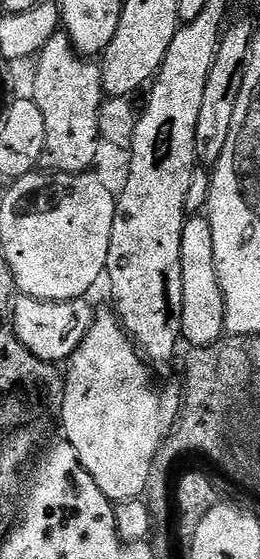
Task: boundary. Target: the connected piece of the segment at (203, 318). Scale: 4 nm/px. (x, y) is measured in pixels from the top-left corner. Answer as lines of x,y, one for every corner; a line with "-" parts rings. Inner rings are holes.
191,215
184,220
183,234
181,235
181,267
183,268
183,327
182,332
187,333
200,346
210,345
224,336
225,326
225,299
219,286
217,263
213,255
213,231
206,216

